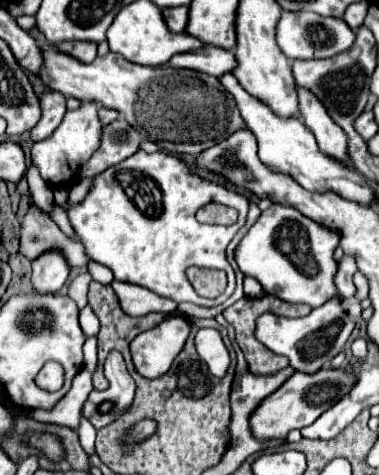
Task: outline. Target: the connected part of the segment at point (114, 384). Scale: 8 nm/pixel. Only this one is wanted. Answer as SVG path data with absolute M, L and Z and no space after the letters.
M111 352L107 358L105 378L109 380L109 388L103 392L93 390L83 406L83 416L87 416L97 430L115 422L123 412L127 412L135 396L135 382L127 374L123 356L119 352Z

